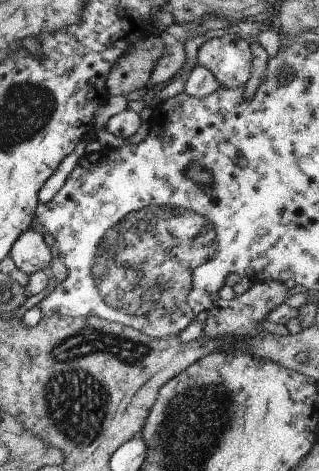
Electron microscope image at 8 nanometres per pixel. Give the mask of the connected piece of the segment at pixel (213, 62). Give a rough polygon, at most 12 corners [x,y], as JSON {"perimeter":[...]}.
{"perimeter":[[223,34],[196,52],[219,88],[250,78],[246,40]]}

